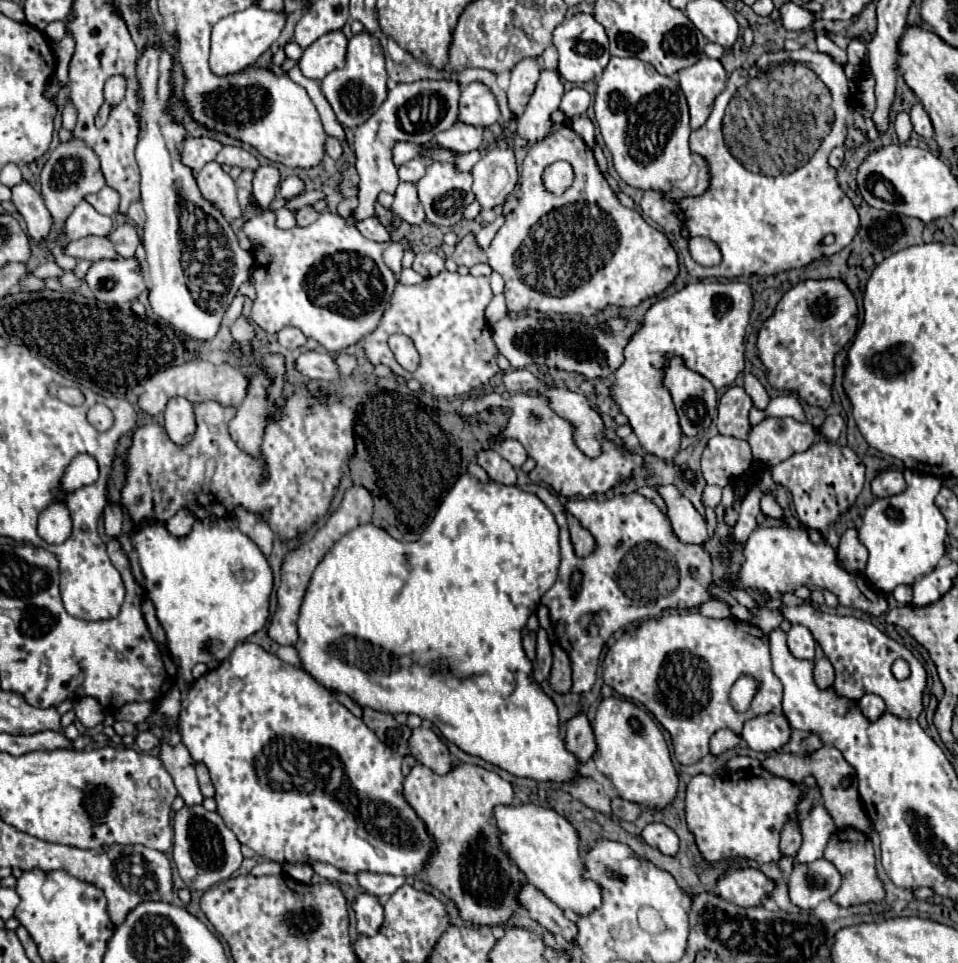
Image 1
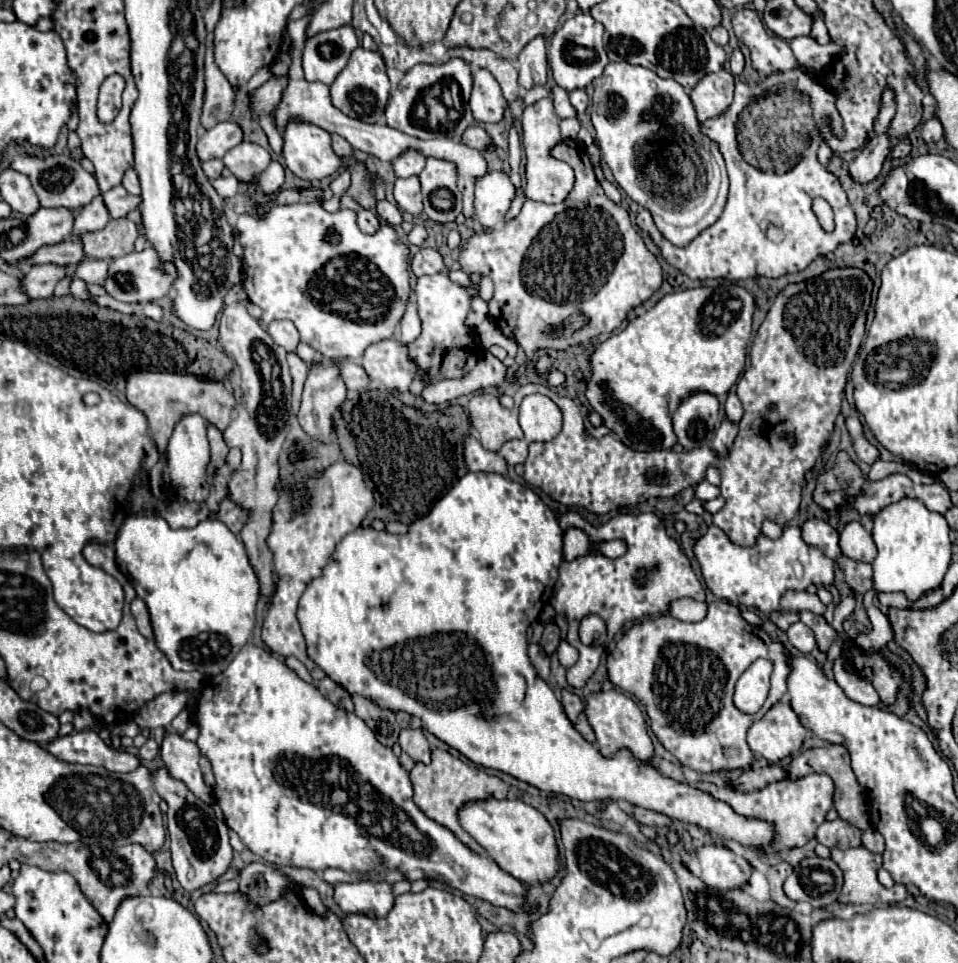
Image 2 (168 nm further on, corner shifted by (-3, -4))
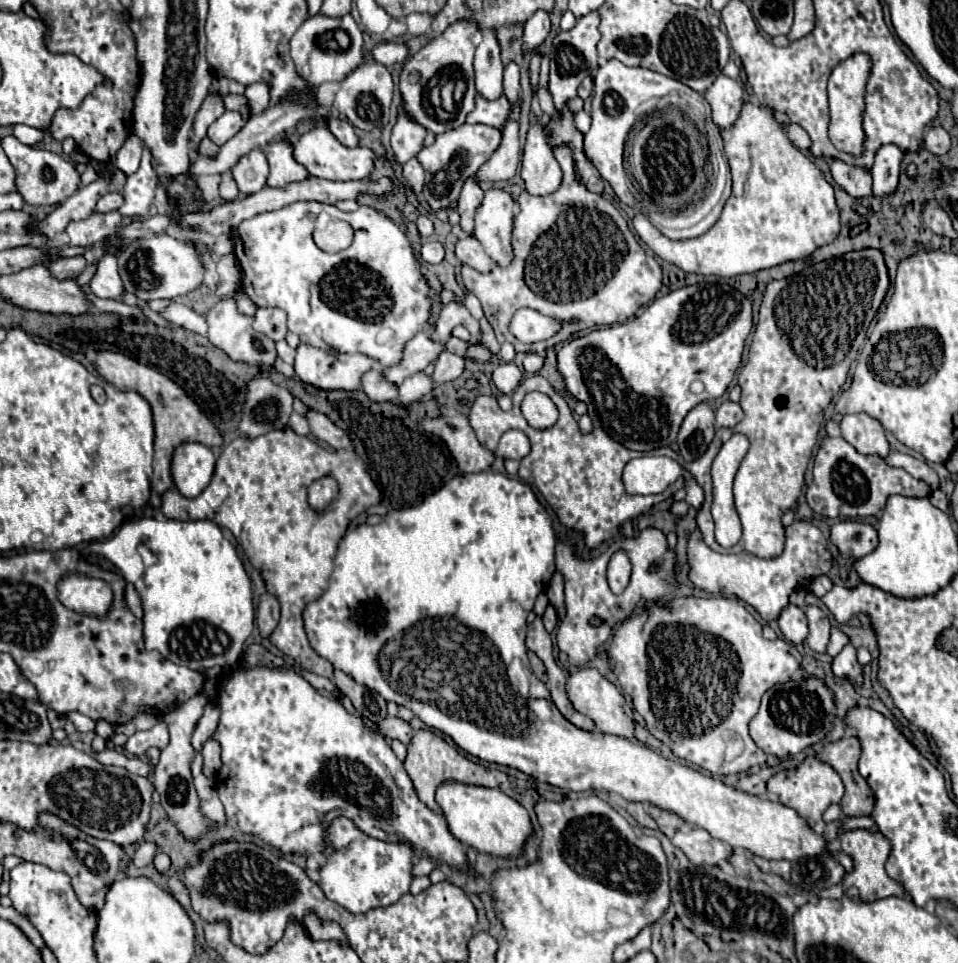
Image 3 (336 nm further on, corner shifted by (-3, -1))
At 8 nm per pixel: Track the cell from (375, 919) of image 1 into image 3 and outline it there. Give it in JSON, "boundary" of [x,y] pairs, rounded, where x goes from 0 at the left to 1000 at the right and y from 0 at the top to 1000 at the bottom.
{"boundary":[[[350,850],[341,861],[341,898],[335,900],[335,923],[341,934],[358,940],[366,948],[381,948],[391,942],[404,942],[421,927],[429,917],[431,882],[421,875],[402,875],[379,867],[364,850]]]}

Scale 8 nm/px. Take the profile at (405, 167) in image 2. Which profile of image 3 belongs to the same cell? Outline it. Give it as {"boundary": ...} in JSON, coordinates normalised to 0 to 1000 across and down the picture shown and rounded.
{"boundary":[[[423,119],[414,121],[414,128],[408,140],[408,153],[412,159],[412,167],[416,171],[423,171],[427,165],[435,163],[435,159],[444,153],[442,151],[444,138],[446,136],[442,132],[437,132],[435,128],[429,128],[429,124],[425,124]]]}

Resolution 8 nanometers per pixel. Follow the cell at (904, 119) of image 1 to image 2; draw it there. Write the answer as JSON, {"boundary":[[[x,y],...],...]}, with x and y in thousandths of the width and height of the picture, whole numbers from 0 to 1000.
{"boundary":[[[945,143],[945,145],[936,147],[936,150],[930,154],[930,158],[926,160],[926,164],[930,164],[930,166],[934,166],[934,164],[945,164],[949,158],[951,158],[951,150],[949,150],[949,145]]]}

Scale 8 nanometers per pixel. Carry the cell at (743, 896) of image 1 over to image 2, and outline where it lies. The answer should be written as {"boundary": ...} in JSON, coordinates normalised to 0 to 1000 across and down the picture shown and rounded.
{"boundary":[[[748,876],[732,879],[725,883],[732,897],[732,912],[738,920],[748,924],[771,922],[782,914],[784,897],[765,883]]]}

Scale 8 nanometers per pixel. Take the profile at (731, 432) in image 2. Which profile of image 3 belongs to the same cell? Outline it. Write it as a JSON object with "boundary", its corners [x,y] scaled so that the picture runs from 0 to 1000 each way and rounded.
{"boundary":[[[757,416],[751,425],[748,425],[748,435],[746,435],[746,443],[753,445],[765,445],[771,437],[776,435],[776,427],[771,423],[771,418],[763,418],[763,416]]]}

